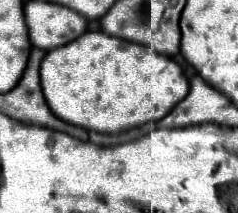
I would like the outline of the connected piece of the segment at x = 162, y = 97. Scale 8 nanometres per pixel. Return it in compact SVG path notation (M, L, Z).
M87 31L69 45L47 51L41 63L41 87L47 105L57 117L97 133L121 133L149 121L159 121L189 93L189 81L183 75L183 69L171 57L161 55L147 45L131 43L103 31Z

